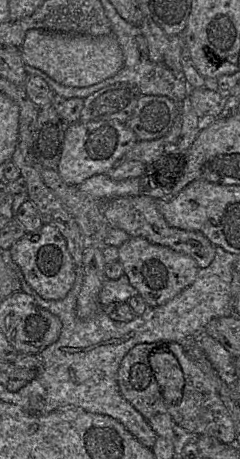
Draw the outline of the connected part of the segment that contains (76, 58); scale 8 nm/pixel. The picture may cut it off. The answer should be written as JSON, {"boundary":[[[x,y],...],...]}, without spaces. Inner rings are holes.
{"boundary":[[[30,29],[19,50],[25,65],[39,69],[56,82],[70,87],[88,87],[112,77],[124,62],[113,33],[94,37]]]}

